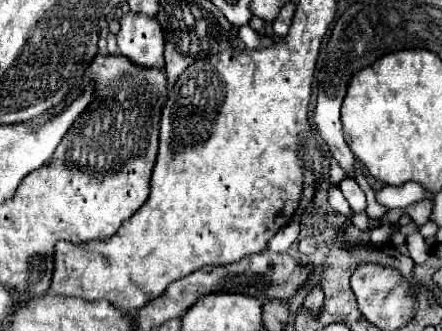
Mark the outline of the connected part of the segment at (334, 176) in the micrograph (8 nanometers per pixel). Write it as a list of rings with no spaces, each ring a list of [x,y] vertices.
[[[331,158],[331,160],[329,160],[329,184],[337,186],[343,178],[347,178],[347,172],[343,172],[343,170],[335,164],[335,160]]]

